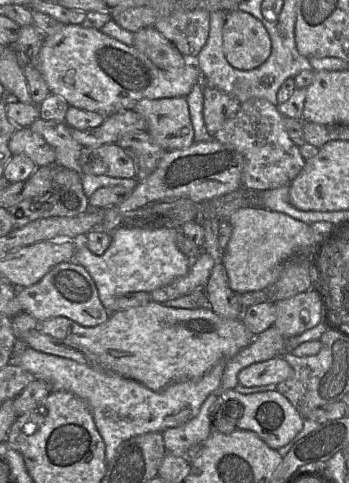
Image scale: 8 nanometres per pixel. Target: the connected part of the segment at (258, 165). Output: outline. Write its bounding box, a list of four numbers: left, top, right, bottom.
[215,98,305,191]

